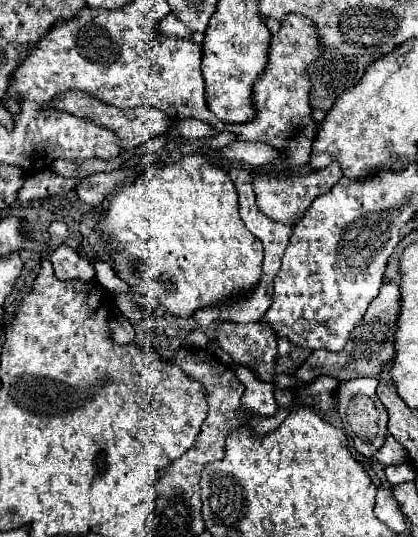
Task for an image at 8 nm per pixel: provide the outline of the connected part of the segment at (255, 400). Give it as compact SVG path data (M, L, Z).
M240 365L236 367L236 375L246 387L246 391L244 391L246 399L242 401L242 409L252 411L252 413L260 413L260 415L274 415L278 411L272 385L258 381L254 377L254 373L250 373L250 369L242 369Z

